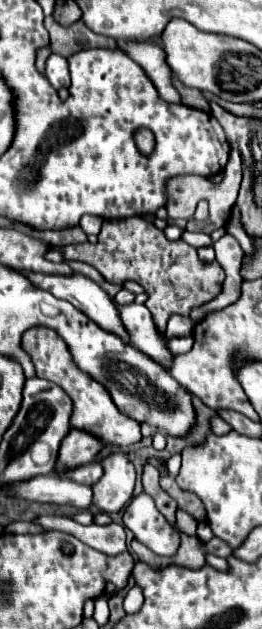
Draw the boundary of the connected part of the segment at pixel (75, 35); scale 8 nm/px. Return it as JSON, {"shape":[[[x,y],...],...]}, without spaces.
{"shape":[[[48,16],[44,18],[44,24],[46,24],[46,30],[50,32],[50,50],[66,58],[82,48],[96,48],[96,46],[116,48],[116,42],[112,38],[92,32],[82,20],[64,28],[60,24],[54,24],[54,18]]]}

